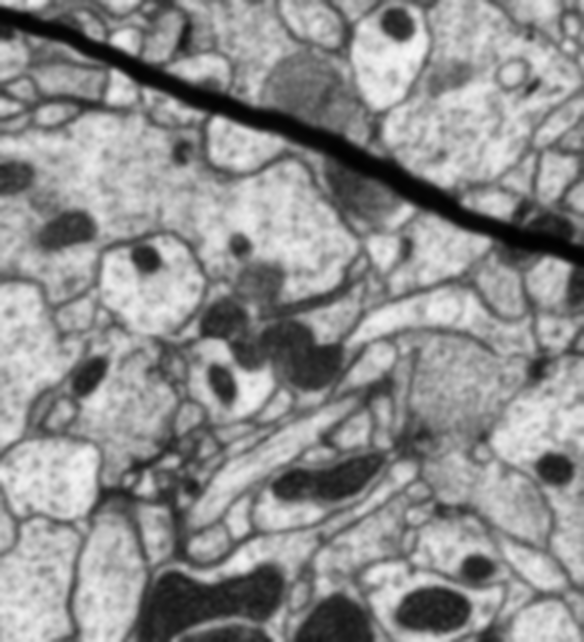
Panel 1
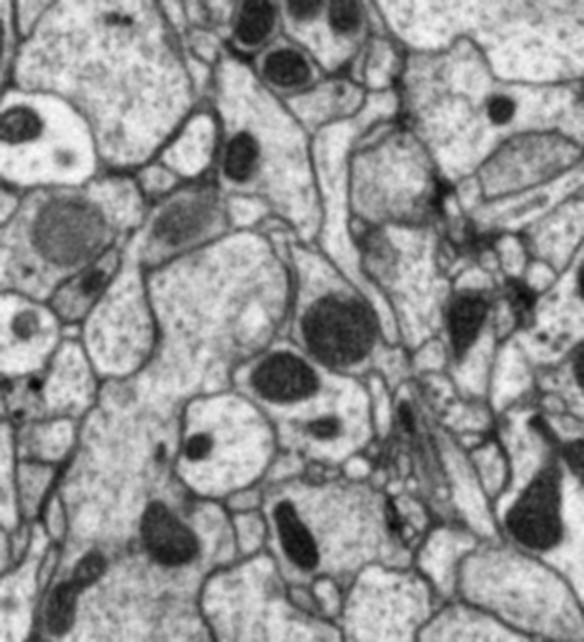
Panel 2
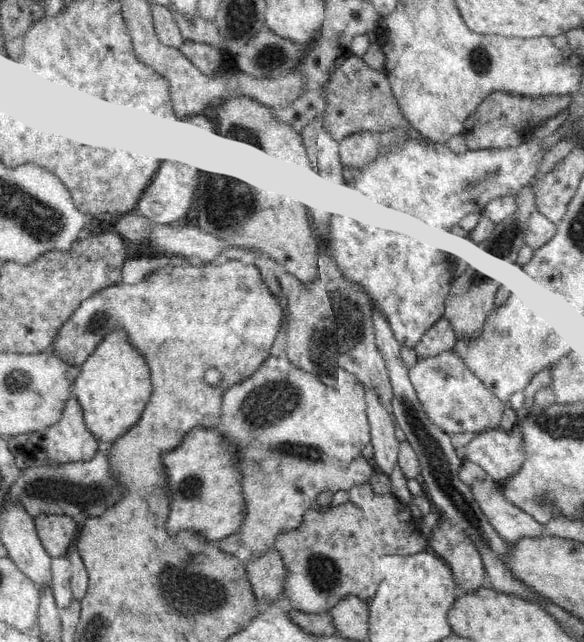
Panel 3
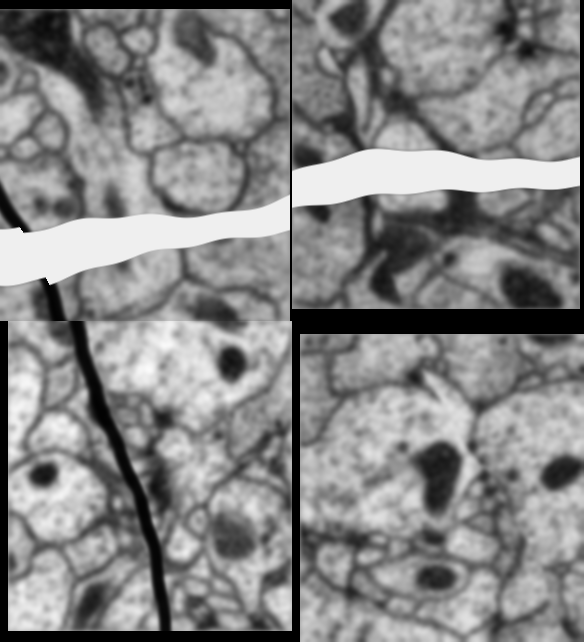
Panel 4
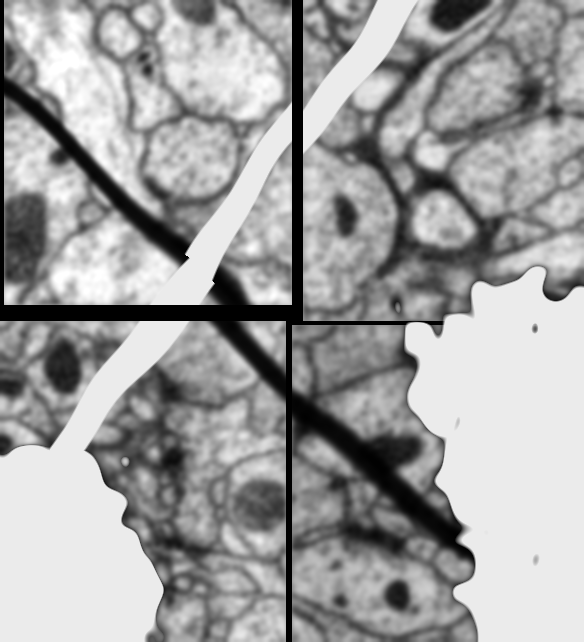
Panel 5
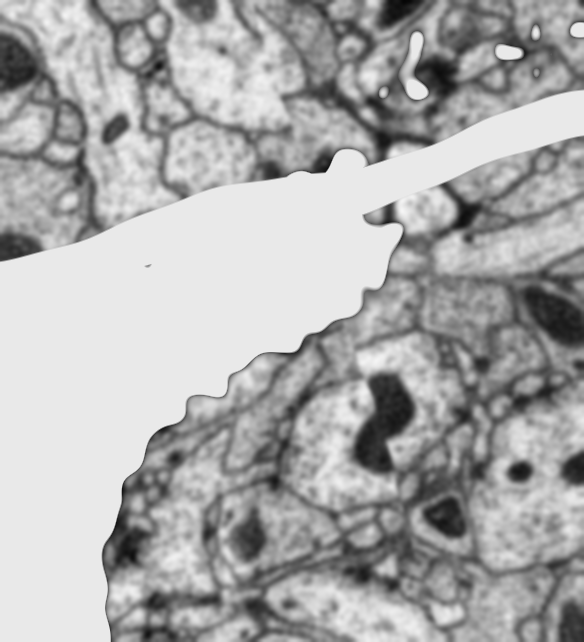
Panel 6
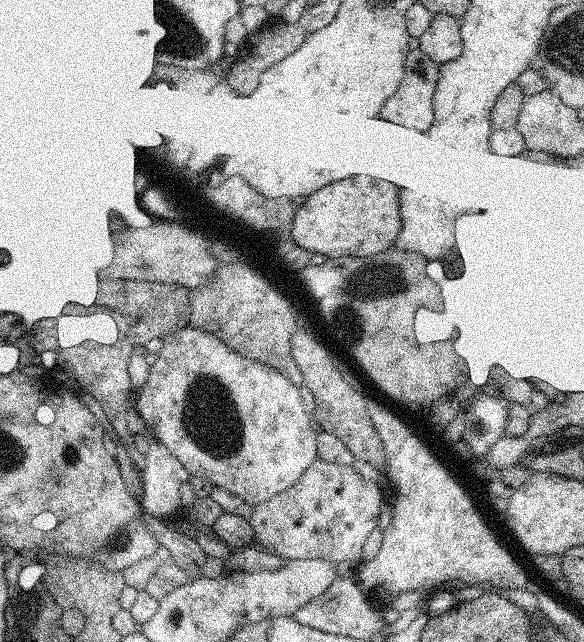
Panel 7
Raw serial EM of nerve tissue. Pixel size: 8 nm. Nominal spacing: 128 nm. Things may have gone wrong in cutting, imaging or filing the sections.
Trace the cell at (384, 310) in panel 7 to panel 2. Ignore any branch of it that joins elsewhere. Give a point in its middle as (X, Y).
(320, 414)

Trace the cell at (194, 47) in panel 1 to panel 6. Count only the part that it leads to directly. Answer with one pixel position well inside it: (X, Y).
(308, 28)

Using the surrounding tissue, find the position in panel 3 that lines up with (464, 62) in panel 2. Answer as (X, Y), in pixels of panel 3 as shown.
(443, 20)

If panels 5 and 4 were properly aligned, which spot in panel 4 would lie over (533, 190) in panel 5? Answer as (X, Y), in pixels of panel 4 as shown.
(496, 125)

